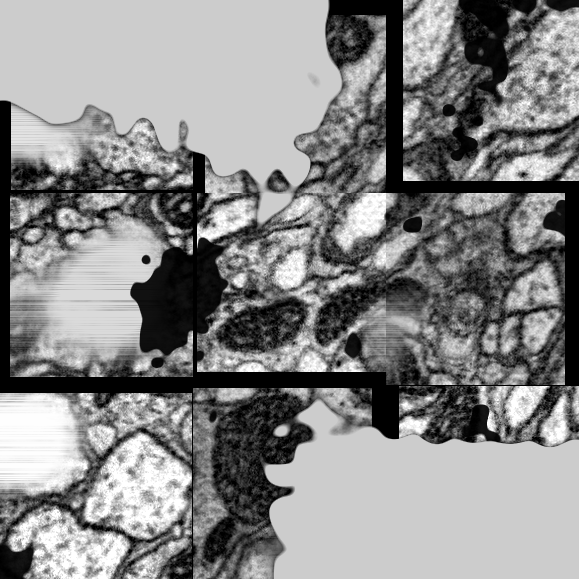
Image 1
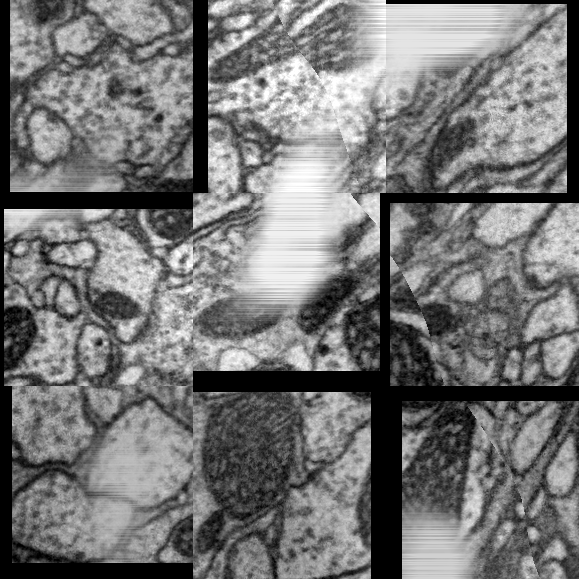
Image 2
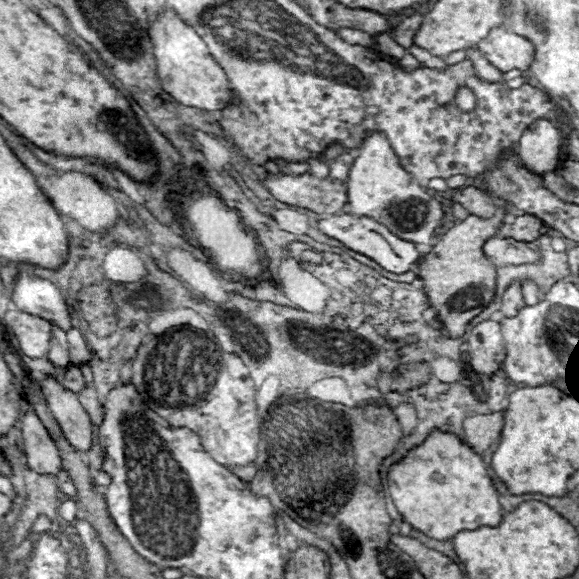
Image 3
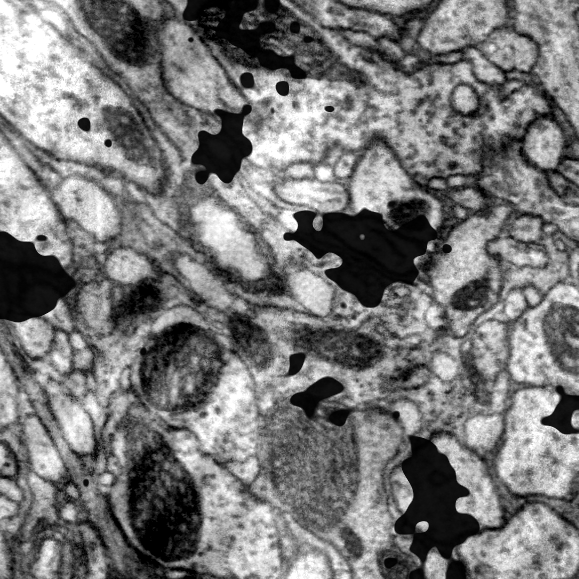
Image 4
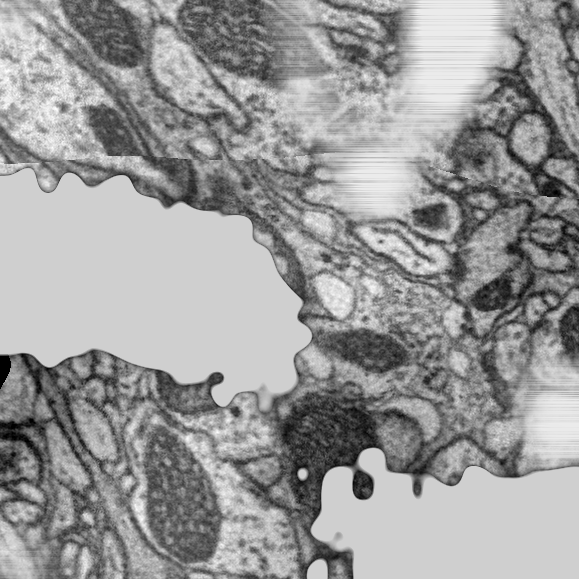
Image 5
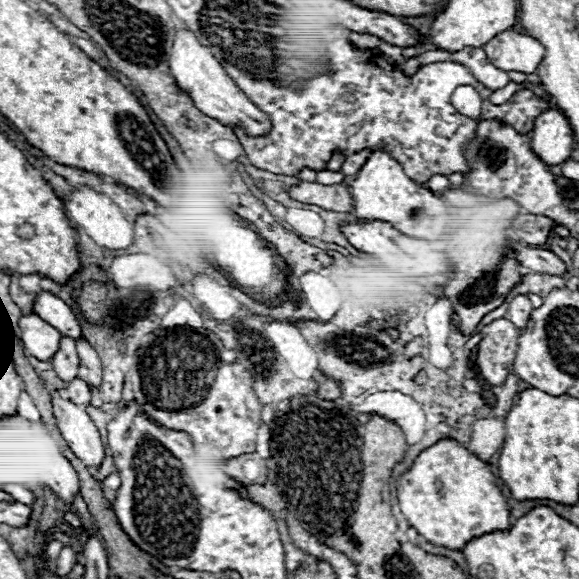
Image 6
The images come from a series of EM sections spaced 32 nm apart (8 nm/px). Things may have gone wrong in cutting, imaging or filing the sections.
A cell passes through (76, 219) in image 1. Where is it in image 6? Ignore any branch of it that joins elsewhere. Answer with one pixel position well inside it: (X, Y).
(534, 230)

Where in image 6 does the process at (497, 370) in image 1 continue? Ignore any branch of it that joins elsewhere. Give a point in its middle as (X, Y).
(79, 391)

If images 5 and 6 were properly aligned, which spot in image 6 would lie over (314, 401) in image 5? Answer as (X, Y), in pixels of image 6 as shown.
(296, 399)

